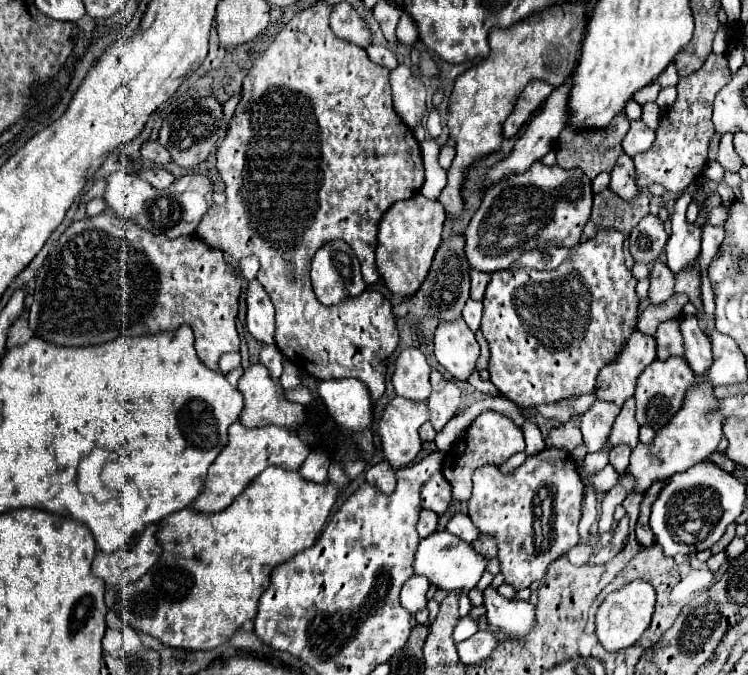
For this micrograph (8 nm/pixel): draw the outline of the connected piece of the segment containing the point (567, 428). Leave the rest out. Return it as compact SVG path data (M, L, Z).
M572 417L560 429L552 429L550 435L546 437L546 445L566 449L566 451L572 451L574 447L582 445L582 435L580 435L580 429L576 427L576 417Z

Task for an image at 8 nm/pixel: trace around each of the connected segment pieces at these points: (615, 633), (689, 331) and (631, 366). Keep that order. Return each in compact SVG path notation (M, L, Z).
M634 581L610 593L596 613L596 637L602 643L602 647L608 653L618 653L622 649L632 647L648 629L654 613L654 603L656 603L654 587L648 585L646 581Z
M684 315L680 319L680 331L684 337L684 359L688 361L694 375L704 375L712 365L710 337L698 327L696 315Z
M634 331L620 349L620 355L608 363L596 381L600 401L612 401L618 407L634 395L636 379L656 359L656 341L650 335Z

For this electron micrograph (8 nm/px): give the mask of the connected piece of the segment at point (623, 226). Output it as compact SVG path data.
M604 189L602 193L594 195L594 207L592 207L592 217L588 225L584 227L586 239L596 237L598 231L604 229L614 229L624 235L624 255L626 255L626 267L630 269L634 265L630 253L628 253L628 237L630 231L648 215L648 193L640 191L632 203L620 199L612 189Z

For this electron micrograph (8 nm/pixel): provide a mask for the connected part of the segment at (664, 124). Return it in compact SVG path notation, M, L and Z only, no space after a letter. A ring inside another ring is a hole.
M716 53L708 55L700 71L694 71L688 77L680 77L678 97L674 105L662 113L660 125L656 129L654 145L648 151L644 151L644 155L640 153L634 157L636 185L640 189L658 183L666 191L684 193L686 187L702 173L708 159L708 143L714 135L712 105L716 93L720 93L720 89L728 85L728 79L732 79L732 73L728 69L726 55L716 55Z

